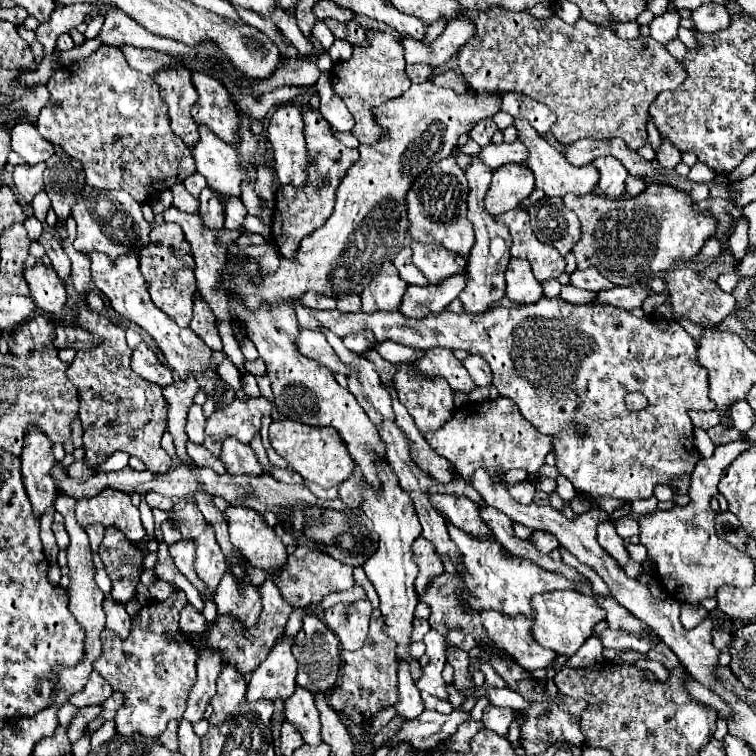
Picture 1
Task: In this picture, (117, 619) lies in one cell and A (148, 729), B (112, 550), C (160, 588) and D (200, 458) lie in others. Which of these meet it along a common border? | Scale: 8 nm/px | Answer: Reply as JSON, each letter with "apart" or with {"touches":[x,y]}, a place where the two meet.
{"A":{"touches":[117,634]},"B":{"touches":[118,603]},"C":"apart","D":"apart"}

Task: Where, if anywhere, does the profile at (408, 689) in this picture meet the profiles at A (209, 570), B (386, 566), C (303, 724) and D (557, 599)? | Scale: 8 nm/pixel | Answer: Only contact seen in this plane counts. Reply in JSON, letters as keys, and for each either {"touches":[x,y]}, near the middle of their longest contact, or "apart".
{"A":"apart","B":{"touches":[410,667]},"C":"apart","D":"apart"}

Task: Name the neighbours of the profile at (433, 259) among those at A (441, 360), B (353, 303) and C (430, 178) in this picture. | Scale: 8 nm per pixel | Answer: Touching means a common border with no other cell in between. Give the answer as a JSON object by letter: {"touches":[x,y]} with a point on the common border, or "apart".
{"A":"apart","B":"apart","C":{"touches":[441,245]}}

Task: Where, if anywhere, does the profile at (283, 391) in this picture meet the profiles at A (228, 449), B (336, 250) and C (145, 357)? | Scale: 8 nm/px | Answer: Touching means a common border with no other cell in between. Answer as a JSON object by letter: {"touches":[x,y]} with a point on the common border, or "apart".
{"A":"apart","B":{"touches":[260,305]},"C":"apart"}

